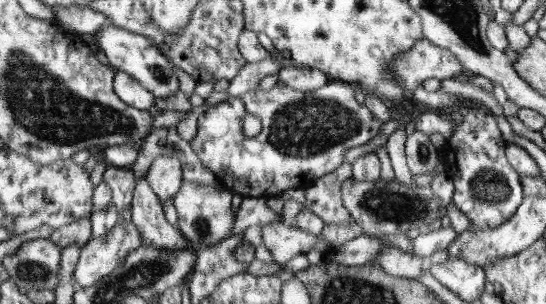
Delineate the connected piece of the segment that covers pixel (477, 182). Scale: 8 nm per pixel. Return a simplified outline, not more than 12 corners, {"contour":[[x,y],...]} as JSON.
{"contour":[[453,121],[441,159],[452,201],[497,228],[523,202],[497,121]]}

